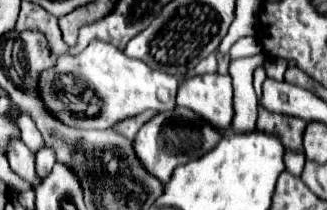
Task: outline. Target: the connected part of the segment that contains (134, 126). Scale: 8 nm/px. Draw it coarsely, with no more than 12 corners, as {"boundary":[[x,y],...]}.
{"boundary":[[153,112],[135,116],[133,120],[123,120],[115,130],[135,138],[141,124],[145,124]]}

